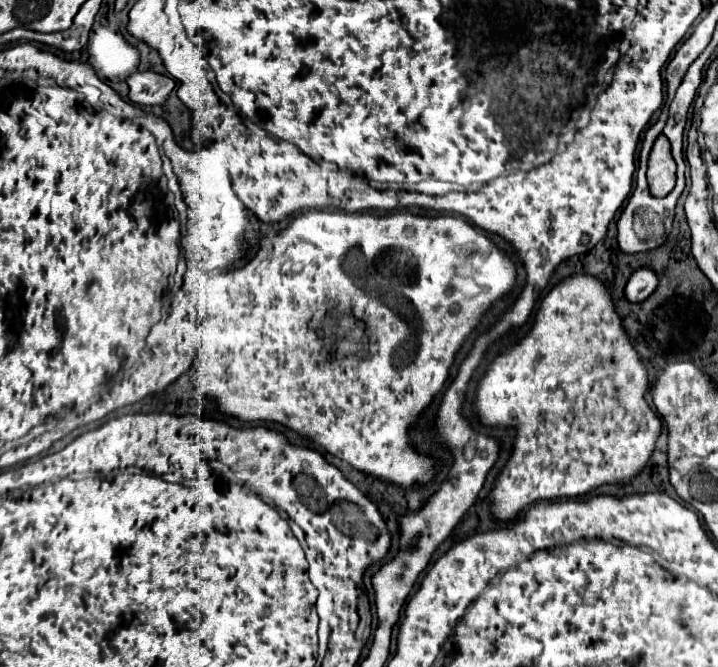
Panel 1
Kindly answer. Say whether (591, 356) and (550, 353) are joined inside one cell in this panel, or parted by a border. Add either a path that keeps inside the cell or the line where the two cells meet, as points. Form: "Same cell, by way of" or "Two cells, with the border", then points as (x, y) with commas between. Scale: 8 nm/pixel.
Same cell, by way of (571, 346)

